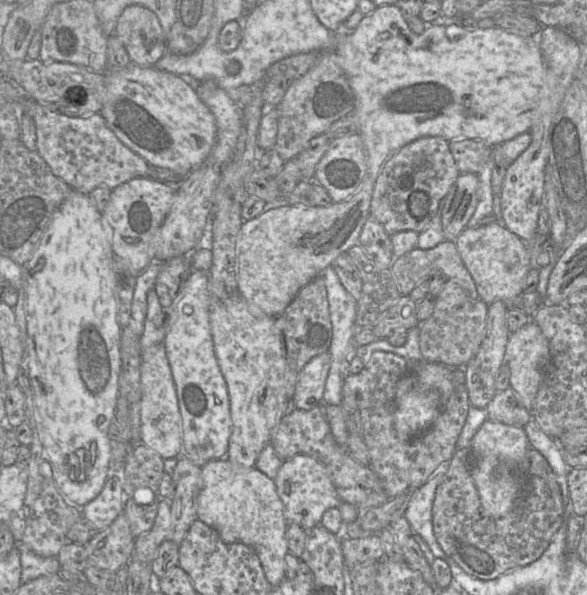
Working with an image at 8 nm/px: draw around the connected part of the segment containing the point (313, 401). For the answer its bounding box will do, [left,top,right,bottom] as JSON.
[292,351,330,411]

